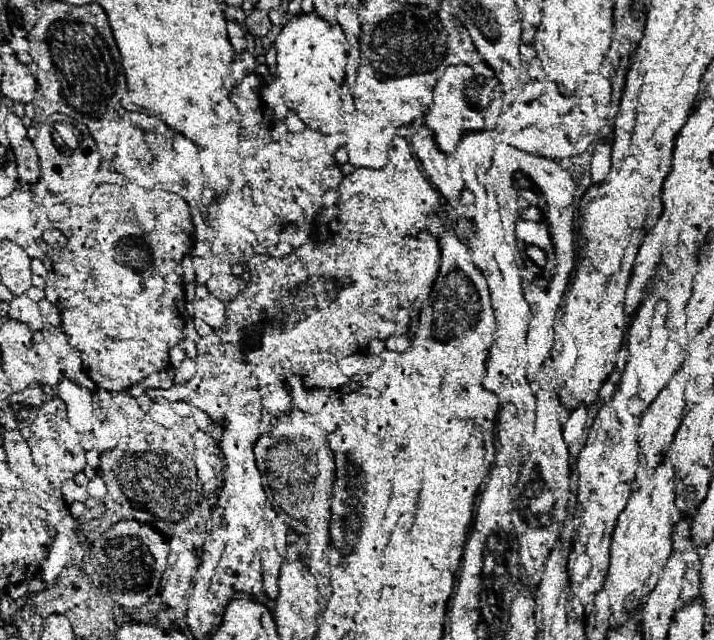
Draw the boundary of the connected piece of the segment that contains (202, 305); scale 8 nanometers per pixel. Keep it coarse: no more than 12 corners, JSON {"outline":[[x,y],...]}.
{"outline":[[194,299],[194,319],[222,327],[226,309],[220,299]]}

